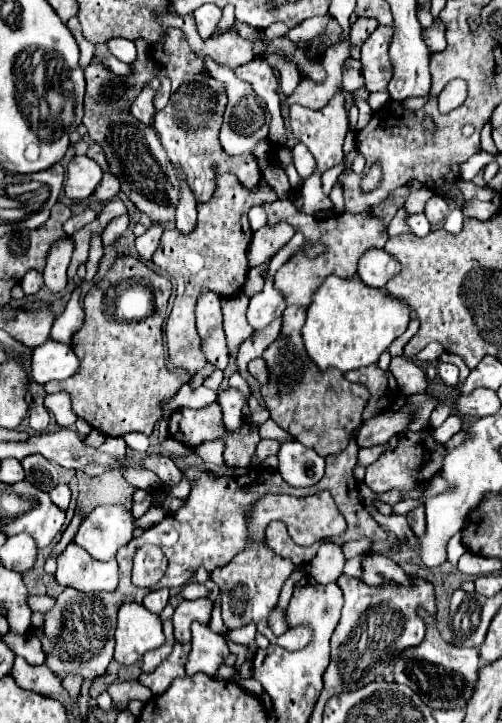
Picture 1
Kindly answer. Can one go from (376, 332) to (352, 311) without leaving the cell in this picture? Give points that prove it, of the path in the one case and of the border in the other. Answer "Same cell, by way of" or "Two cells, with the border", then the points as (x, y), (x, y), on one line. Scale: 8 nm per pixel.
Same cell, by way of (375, 333)

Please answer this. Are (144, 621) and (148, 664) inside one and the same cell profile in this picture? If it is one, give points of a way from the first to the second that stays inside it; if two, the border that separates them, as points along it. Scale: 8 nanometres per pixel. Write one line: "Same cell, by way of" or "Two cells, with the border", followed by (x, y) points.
Two cells, with the border (141, 661), (142, 656), (146, 652), (161, 648), (162, 644), (165, 642), (165, 636), (163, 633), (163, 622)

